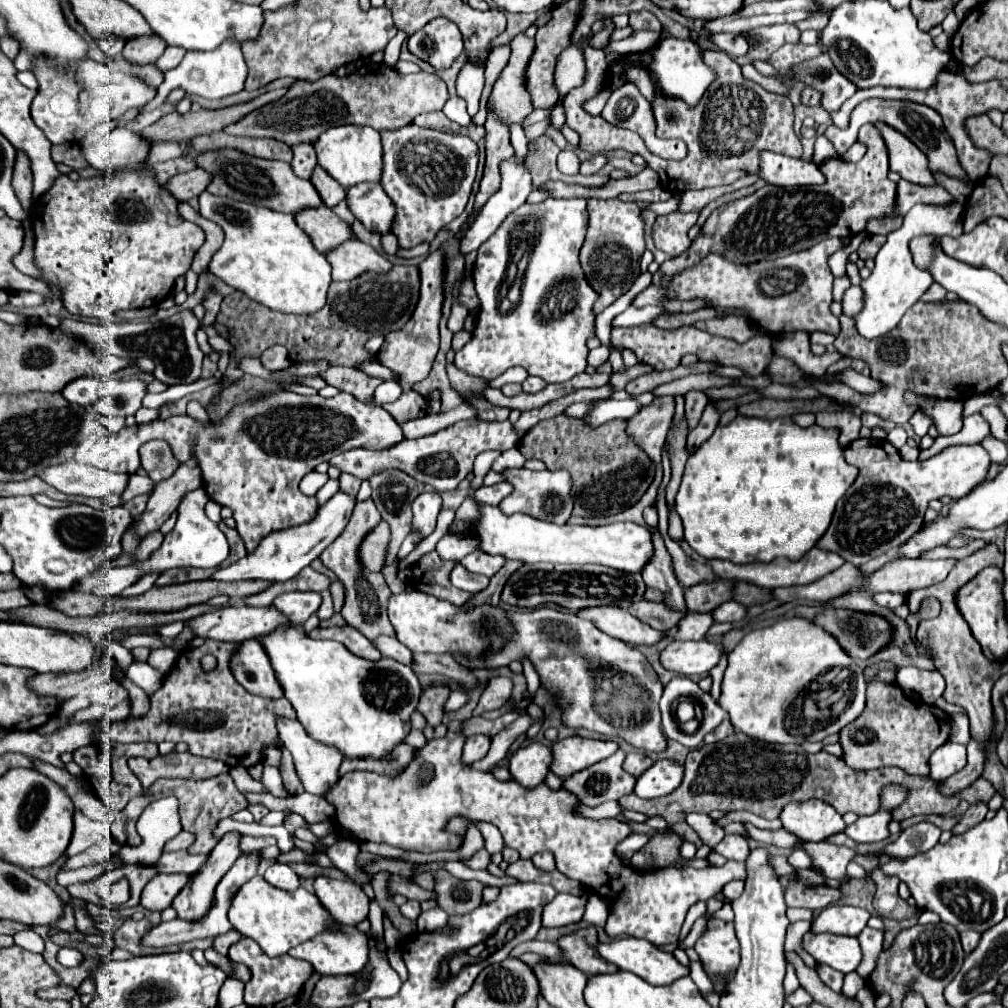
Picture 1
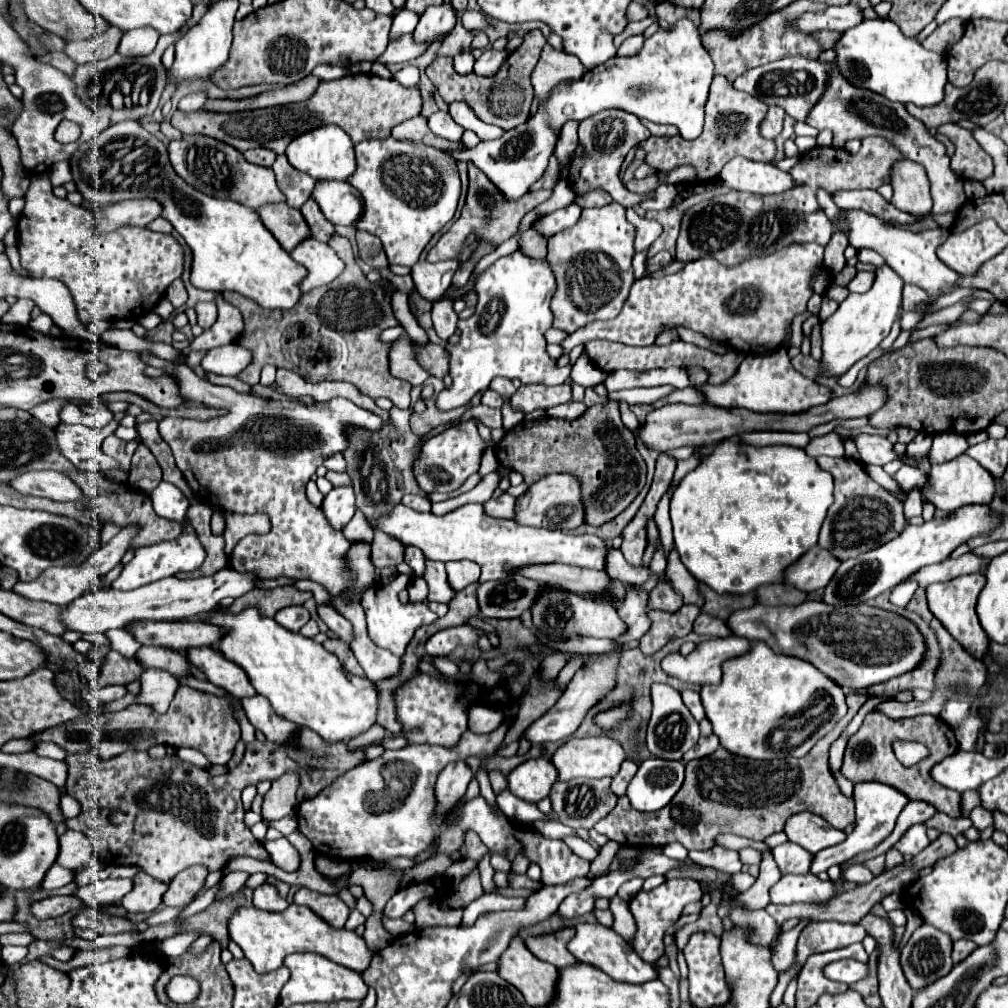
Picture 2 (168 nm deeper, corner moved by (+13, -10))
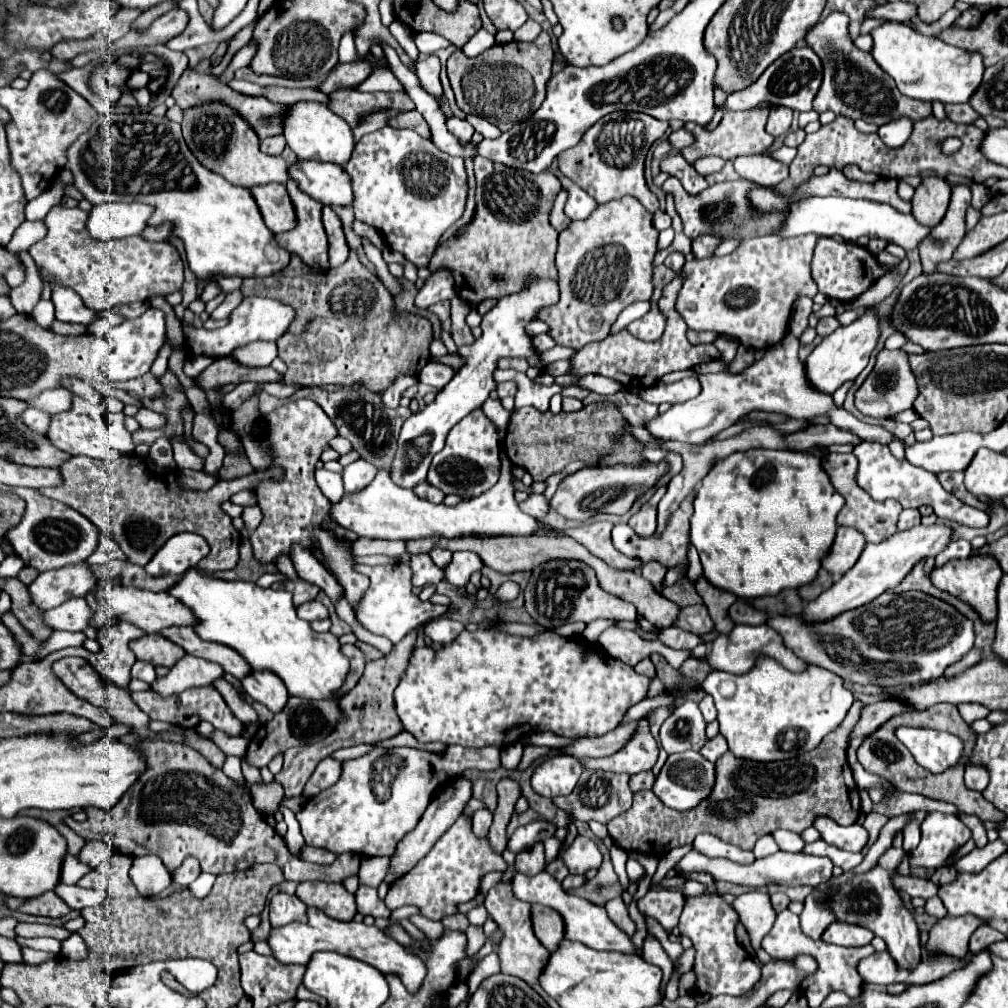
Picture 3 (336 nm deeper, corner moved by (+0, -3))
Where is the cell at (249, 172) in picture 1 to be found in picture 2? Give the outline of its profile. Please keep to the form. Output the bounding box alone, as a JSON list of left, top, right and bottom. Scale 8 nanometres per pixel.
[168,135,284,209]

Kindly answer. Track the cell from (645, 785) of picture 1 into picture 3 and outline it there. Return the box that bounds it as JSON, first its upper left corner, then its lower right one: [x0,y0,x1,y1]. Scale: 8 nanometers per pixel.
[653,750,715,812]

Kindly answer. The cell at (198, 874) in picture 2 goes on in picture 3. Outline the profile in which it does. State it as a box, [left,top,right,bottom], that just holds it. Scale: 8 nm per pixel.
[173,858,201,886]

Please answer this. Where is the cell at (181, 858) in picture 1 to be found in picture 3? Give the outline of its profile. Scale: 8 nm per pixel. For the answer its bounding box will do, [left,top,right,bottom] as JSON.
[55,884,105,910]

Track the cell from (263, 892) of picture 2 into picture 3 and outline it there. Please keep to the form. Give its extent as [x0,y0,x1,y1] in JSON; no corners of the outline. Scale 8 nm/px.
[269,892,305,926]

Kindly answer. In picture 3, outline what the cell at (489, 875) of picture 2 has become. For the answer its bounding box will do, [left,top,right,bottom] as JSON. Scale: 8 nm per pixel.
[485,880,549,984]

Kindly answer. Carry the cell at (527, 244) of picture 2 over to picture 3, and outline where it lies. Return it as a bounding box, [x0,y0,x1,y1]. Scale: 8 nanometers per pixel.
[429,158,559,302]

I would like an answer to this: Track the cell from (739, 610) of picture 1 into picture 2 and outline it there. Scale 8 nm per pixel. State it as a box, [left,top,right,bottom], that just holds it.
[728,601,926,691]

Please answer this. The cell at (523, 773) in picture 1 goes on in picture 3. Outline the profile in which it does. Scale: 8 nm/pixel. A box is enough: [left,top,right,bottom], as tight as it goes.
[531,754,583,798]

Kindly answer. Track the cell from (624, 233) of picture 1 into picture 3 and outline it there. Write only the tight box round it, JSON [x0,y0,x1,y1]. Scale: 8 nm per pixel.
[539,196,659,350]

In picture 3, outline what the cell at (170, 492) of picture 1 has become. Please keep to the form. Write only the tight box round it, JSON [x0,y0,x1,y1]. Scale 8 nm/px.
[29,562,97,610]

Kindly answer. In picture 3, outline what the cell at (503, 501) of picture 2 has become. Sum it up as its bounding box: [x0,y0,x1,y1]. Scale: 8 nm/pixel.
[521,494,549,518]

